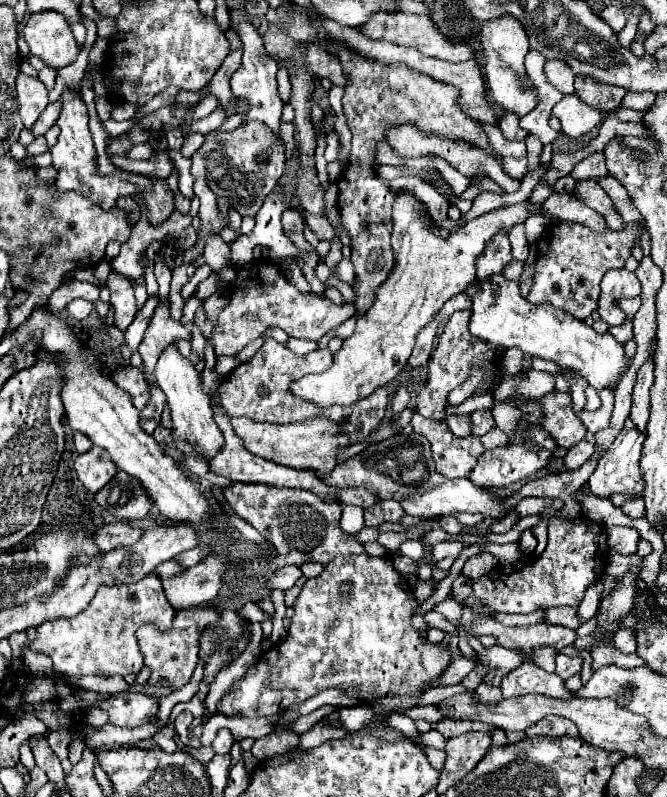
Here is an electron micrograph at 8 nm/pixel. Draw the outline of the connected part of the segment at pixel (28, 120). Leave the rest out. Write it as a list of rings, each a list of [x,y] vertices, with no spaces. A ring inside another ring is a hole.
[[[20,74],[16,80],[16,90],[18,90],[18,104],[20,104],[20,118],[24,126],[30,130],[44,108],[48,106],[48,90],[46,86],[32,76]]]

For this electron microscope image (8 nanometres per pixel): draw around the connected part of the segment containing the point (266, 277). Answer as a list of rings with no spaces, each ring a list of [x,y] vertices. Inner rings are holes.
[[[258,260],[246,266],[232,264],[232,268],[238,276],[230,286],[230,302],[218,314],[216,324],[208,320],[202,308],[198,308],[194,316],[194,324],[198,326],[202,336],[212,344],[216,356],[236,356],[248,342],[260,338],[268,328],[282,328],[288,336],[294,338],[320,340],[326,332],[338,328],[342,322],[356,314],[356,308],[352,304],[336,306],[328,298],[316,296],[312,292],[302,294],[294,284],[290,284],[284,272],[268,260]],[[278,278],[282,278],[282,282],[276,282]]]

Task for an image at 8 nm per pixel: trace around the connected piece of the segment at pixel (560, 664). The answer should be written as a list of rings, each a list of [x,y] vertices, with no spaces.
[[[558,654],[556,658],[556,674],[566,680],[574,674],[580,674],[582,672],[582,664],[584,660],[580,656],[566,656],[566,654]]]

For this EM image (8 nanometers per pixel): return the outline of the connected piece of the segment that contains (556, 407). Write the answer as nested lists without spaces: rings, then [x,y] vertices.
[[[550,392],[540,398],[544,406],[544,422],[542,428],[550,432],[550,436],[556,440],[560,448],[572,448],[580,440],[584,440],[586,430],[582,428],[582,422],[576,418],[572,410],[572,398],[564,392]]]

